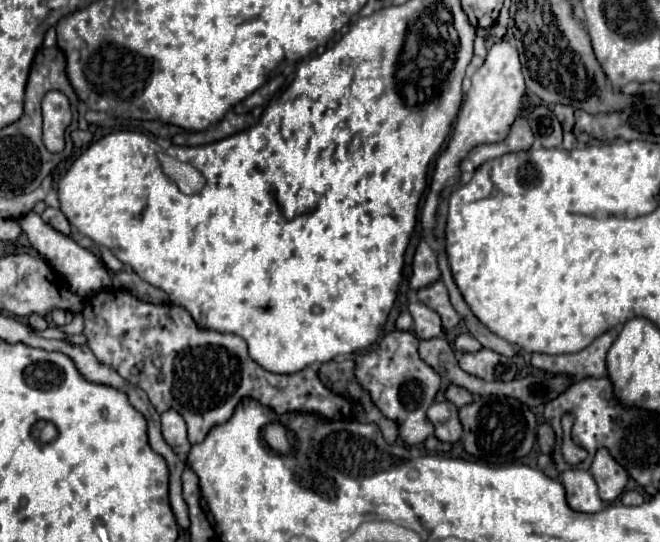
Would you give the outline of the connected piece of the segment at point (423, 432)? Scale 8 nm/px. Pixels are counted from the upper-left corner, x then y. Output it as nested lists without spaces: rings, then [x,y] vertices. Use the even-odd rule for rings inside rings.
[[[392,331],[384,337],[384,341],[380,343],[378,349],[370,351],[370,353],[360,353],[354,357],[354,375],[358,379],[358,383],[370,393],[372,403],[388,417],[394,419],[398,423],[398,435],[406,445],[418,445],[424,443],[430,435],[432,435],[432,425],[426,419],[426,411],[432,405],[432,401],[436,399],[436,393],[440,391],[440,375],[428,367],[420,357],[418,357],[418,339],[408,333],[408,331]]]

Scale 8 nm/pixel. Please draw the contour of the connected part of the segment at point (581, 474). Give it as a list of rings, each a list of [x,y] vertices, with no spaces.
[[[582,469],[564,471],[562,483],[566,487],[566,499],[572,509],[582,513],[596,513],[604,507],[598,495],[596,481],[588,471],[582,471]]]

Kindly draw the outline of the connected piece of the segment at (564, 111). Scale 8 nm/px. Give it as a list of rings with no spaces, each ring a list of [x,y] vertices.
[[[556,105],[554,107],[554,115],[556,115],[556,119],[560,119],[564,131],[572,131],[572,127],[574,127],[574,109],[572,107]]]

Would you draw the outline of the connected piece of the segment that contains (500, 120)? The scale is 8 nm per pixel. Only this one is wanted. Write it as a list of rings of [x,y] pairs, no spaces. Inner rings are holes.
[[[504,39],[496,41],[490,47],[484,65],[472,77],[472,87],[466,93],[466,99],[464,99],[464,103],[460,107],[458,121],[456,121],[454,133],[450,137],[450,143],[448,143],[446,151],[438,157],[434,173],[432,173],[430,191],[426,195],[426,201],[424,201],[424,207],[422,207],[422,213],[420,213],[420,223],[422,223],[424,235],[430,241],[436,239],[434,229],[438,225],[438,207],[440,207],[440,203],[444,199],[442,193],[444,193],[446,187],[452,187],[452,185],[458,183],[462,159],[478,145],[498,143],[498,141],[506,139],[506,135],[510,133],[512,123],[516,121],[516,117],[520,113],[524,93],[526,93],[526,85],[524,85],[524,77],[522,77],[518,51]]]

